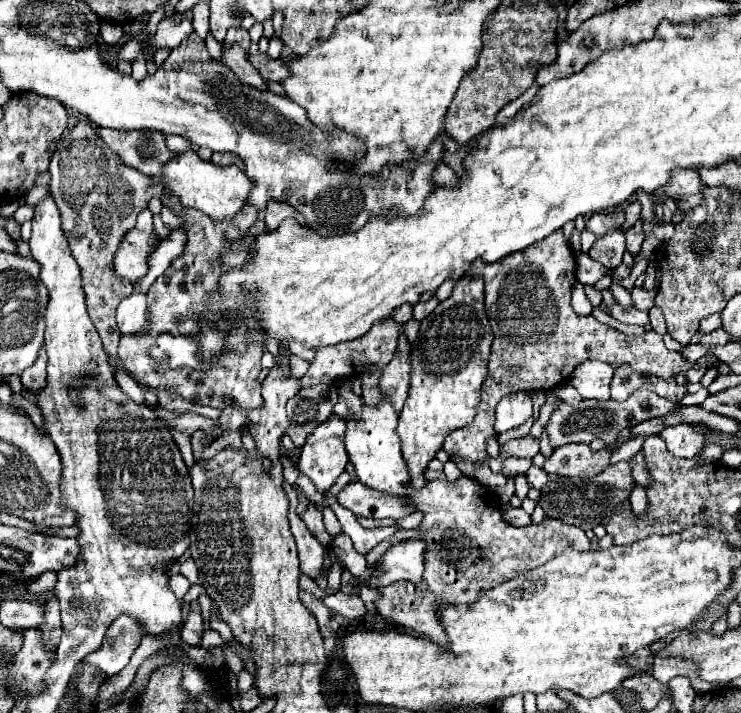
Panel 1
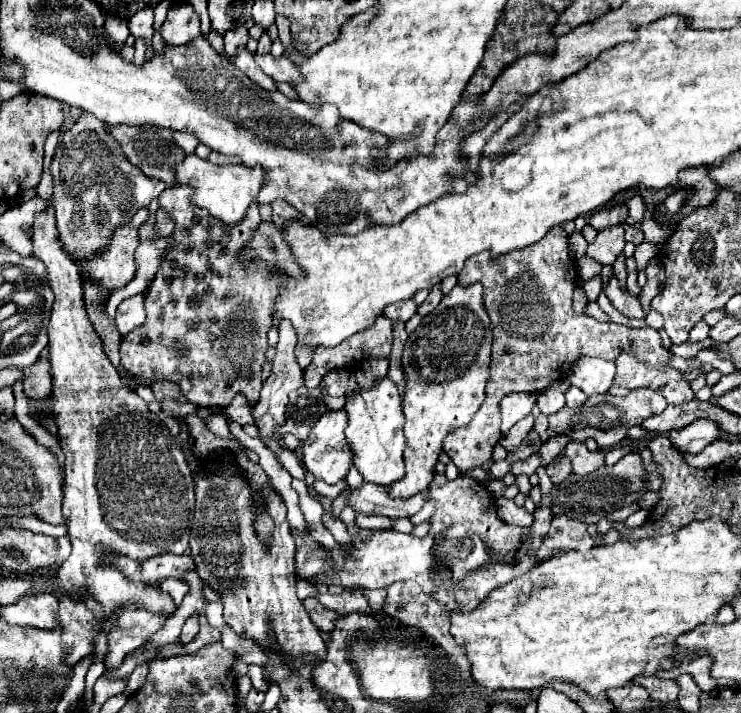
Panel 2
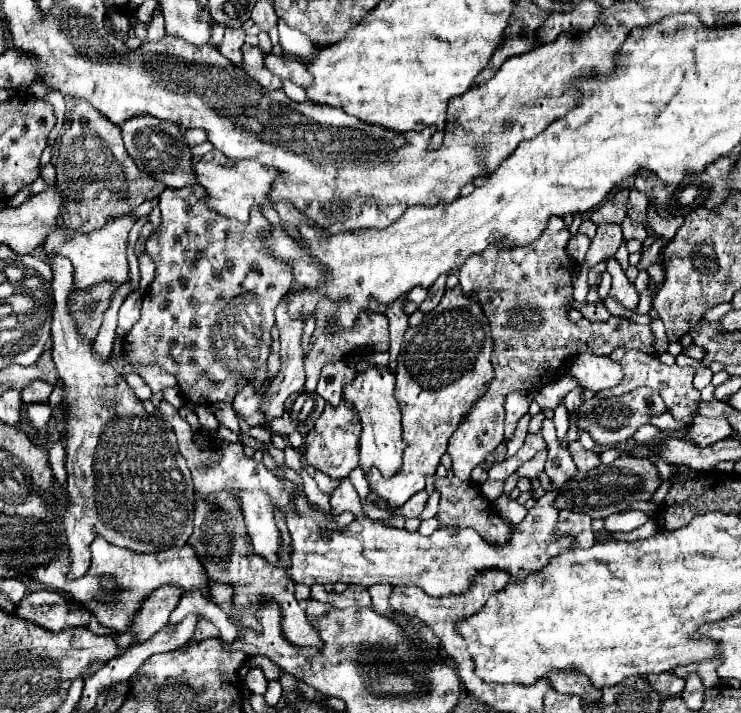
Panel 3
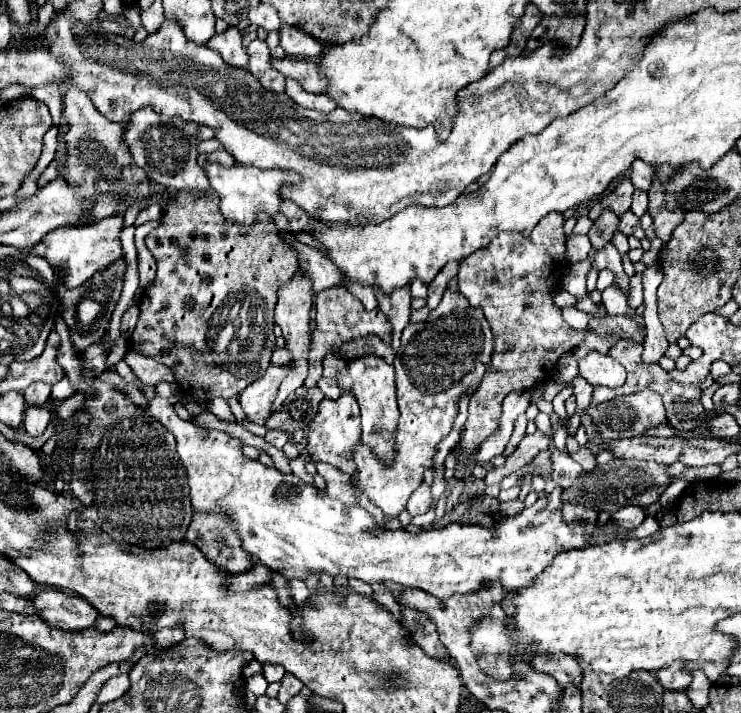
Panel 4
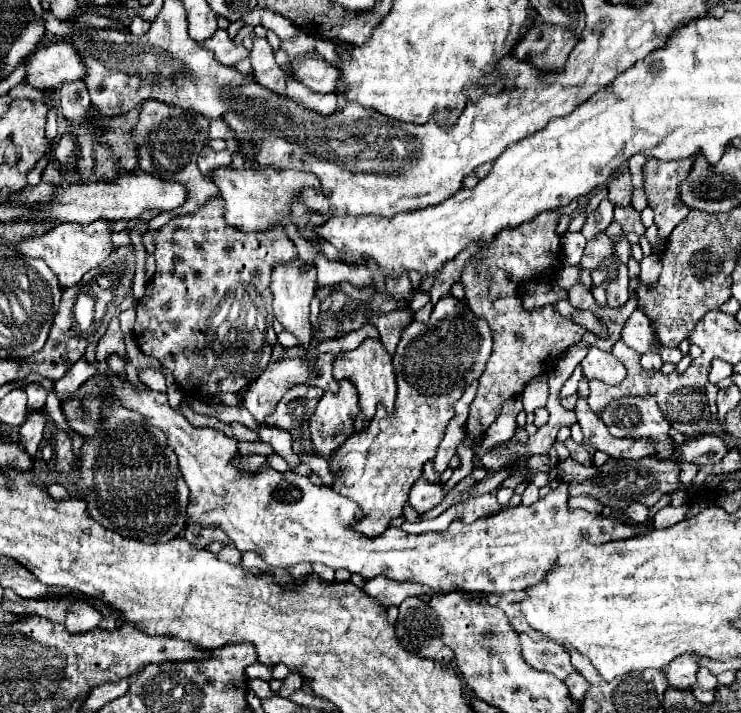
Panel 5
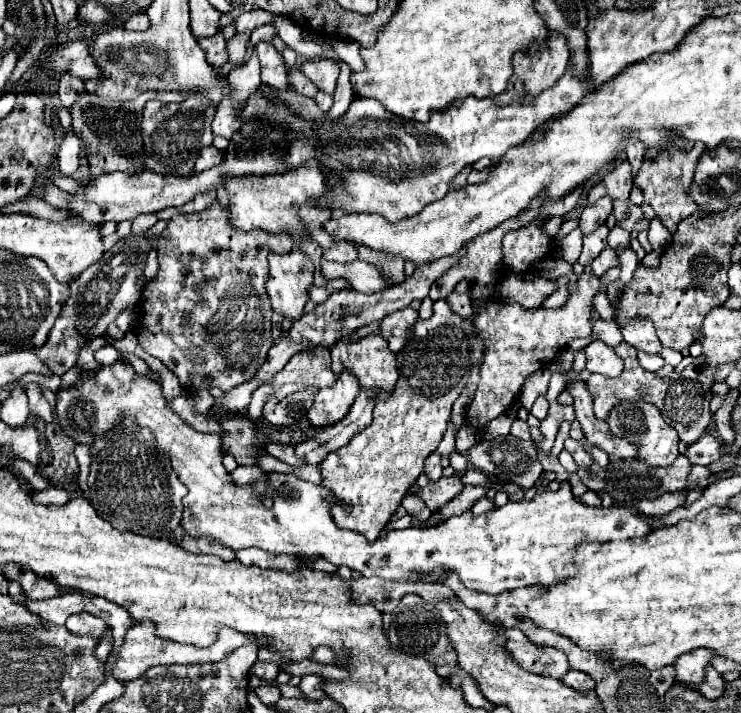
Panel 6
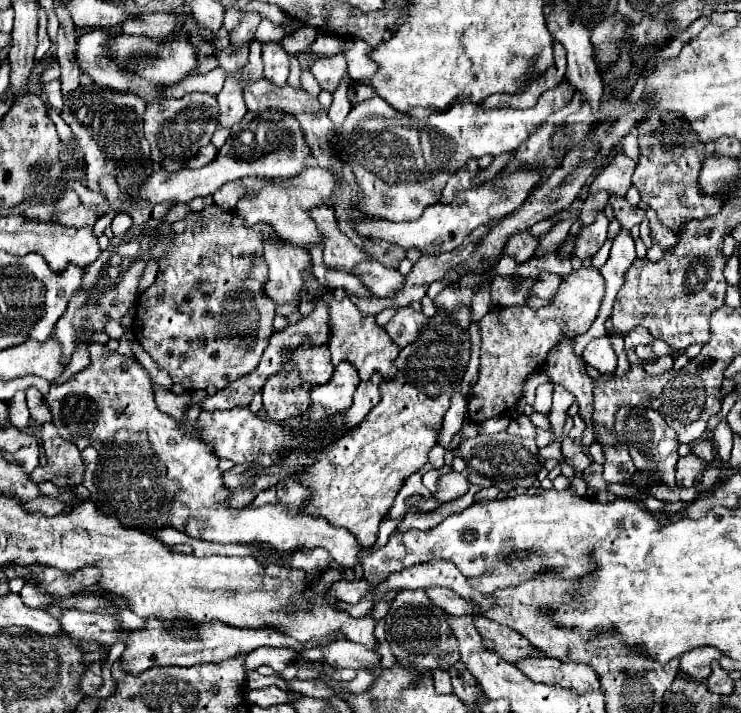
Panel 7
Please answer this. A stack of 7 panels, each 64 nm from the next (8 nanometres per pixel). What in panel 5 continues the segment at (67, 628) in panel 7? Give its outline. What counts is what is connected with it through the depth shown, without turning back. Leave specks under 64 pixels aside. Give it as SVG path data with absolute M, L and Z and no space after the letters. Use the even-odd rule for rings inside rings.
M78 600L66 610L64 626L68 628L68 632L80 634L80 632L90 632L92 628L96 628L100 620L102 620L102 614L96 606L88 604L86 600Z

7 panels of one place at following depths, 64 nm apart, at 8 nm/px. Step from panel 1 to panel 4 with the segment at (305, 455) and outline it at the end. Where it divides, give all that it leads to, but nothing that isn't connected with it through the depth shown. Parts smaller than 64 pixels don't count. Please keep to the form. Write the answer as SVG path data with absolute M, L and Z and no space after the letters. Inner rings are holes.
M342 394L338 400L322 400L320 404L320 412L318 416L312 420L310 424L310 432L308 432L308 454L314 462L328 462L330 466L346 472L346 474L354 474L356 464L352 460L354 454L354 446L360 442L360 410L356 400L352 400L352 396Z

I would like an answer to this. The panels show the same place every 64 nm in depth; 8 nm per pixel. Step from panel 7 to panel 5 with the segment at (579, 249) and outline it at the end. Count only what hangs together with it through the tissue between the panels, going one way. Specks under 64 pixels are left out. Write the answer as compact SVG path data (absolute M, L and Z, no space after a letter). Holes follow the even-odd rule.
M600 232L594 240L590 240L586 244L586 250L584 250L584 256L582 256L582 268L586 270L596 270L598 264L604 260L604 258L610 258L610 260L616 260L614 258L616 252L614 252L614 244L612 240L606 236L606 232Z

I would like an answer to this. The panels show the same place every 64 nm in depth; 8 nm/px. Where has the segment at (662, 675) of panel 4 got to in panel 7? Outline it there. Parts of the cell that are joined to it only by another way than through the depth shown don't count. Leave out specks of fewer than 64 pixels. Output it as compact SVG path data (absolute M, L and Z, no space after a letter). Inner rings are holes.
M708 646L694 648L692 652L686 652L684 656L680 656L680 672L684 676L690 676L692 680L704 682L708 678L710 664L720 656L722 652L716 652L716 648L708 648Z

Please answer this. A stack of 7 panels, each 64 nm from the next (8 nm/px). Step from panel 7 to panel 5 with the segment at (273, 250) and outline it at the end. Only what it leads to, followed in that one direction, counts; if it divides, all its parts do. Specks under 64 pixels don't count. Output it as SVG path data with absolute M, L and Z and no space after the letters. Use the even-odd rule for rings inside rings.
M300 260L296 264L284 264L284 268L276 268L272 272L272 294L274 294L274 318L298 338L298 346L308 350L312 342L312 328L310 328L310 302L316 294L316 268L312 264L302 264Z

